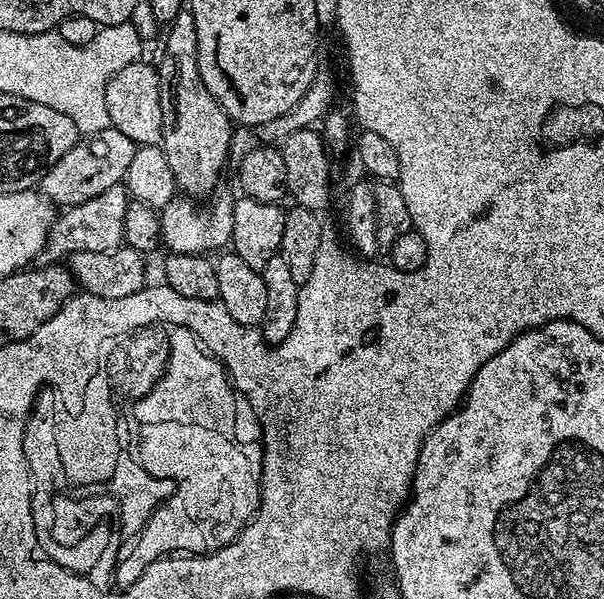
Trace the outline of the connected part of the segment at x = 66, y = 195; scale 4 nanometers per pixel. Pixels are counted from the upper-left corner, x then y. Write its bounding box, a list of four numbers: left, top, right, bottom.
[40,127,135,206]

